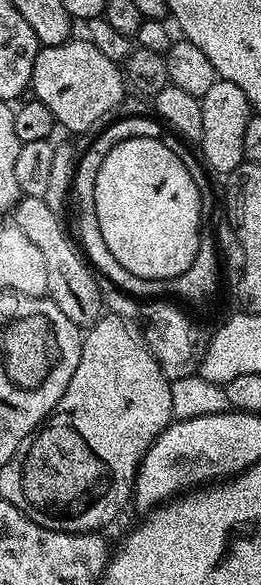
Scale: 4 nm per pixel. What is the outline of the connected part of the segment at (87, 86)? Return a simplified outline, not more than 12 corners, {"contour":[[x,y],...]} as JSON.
{"contour":[[92,41],[38,48],[32,96],[81,133],[127,90]]}

